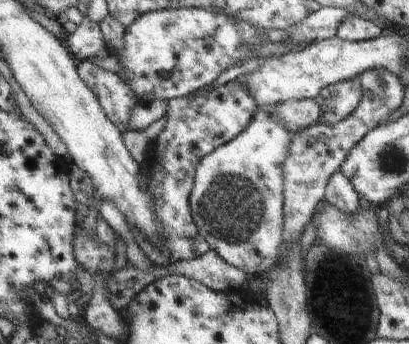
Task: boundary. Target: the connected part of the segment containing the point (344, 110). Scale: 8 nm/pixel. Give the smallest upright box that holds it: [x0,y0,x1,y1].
[315,77,362,125]

